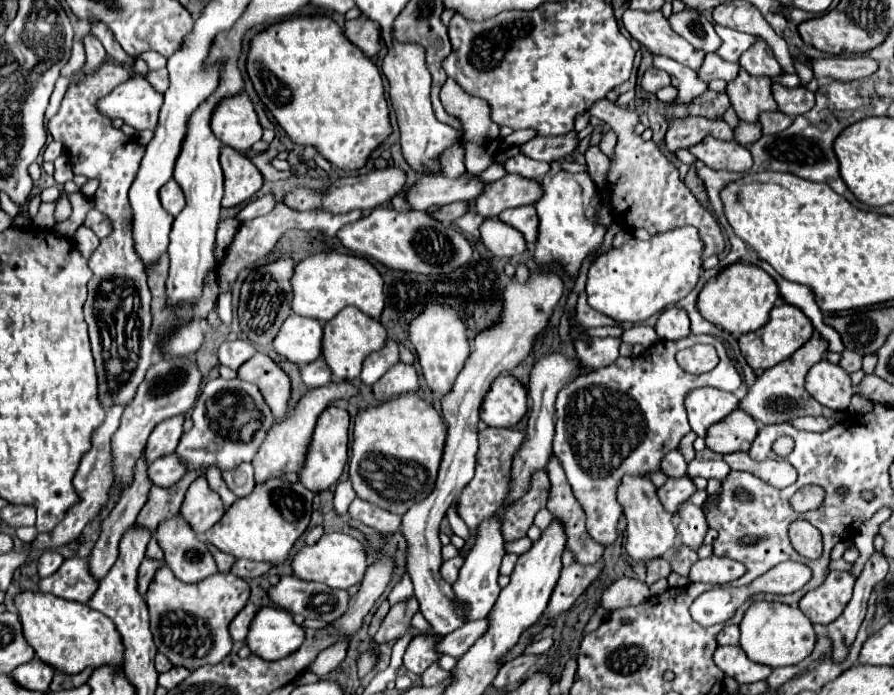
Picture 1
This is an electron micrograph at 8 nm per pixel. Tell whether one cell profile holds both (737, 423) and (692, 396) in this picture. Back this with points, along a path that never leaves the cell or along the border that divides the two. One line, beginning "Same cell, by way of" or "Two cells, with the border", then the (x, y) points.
Two cells, with the border (705, 438), (710, 426), (721, 422), (727, 415), (732, 414), (733, 411), (739, 408)

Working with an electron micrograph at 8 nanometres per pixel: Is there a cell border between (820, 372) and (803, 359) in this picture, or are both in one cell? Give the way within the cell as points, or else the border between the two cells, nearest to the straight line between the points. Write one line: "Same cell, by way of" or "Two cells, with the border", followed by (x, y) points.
Two cells, with the border (825, 357), (818, 363), (815, 363), (807, 373), (805, 389), (825, 407), (830, 407), (835, 411), (843, 413)

